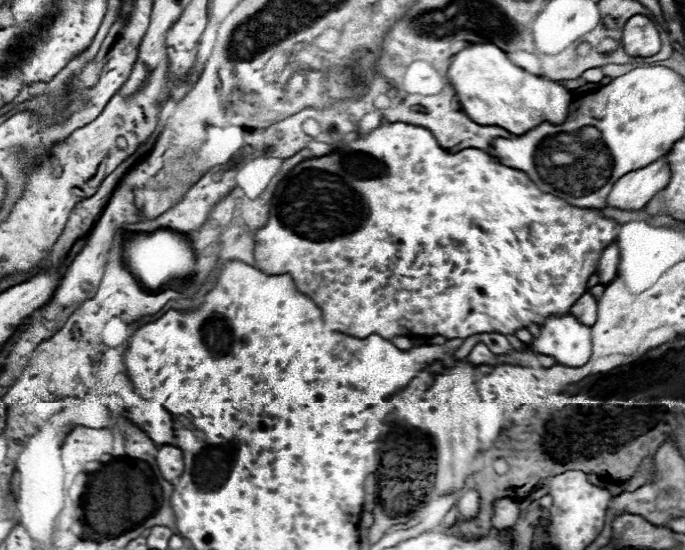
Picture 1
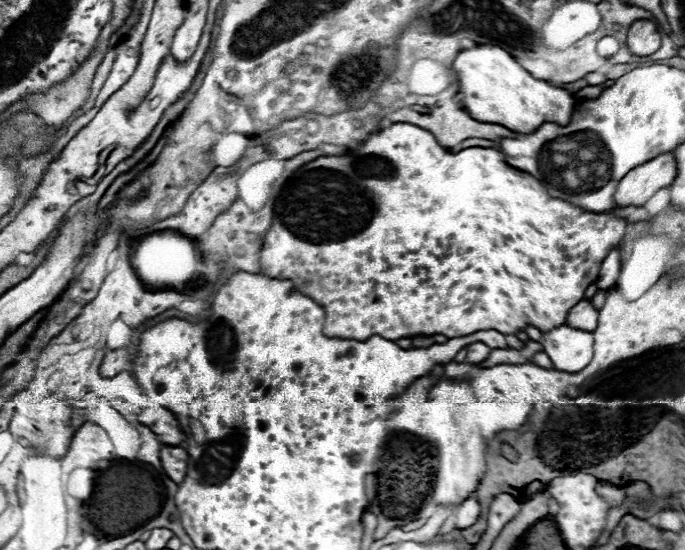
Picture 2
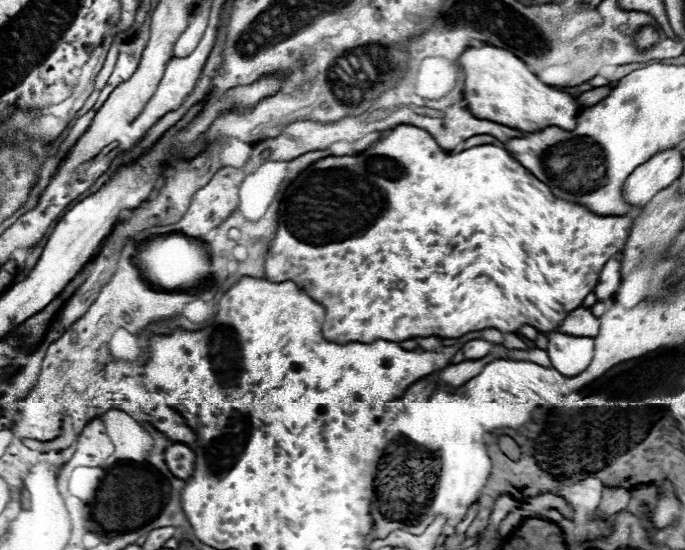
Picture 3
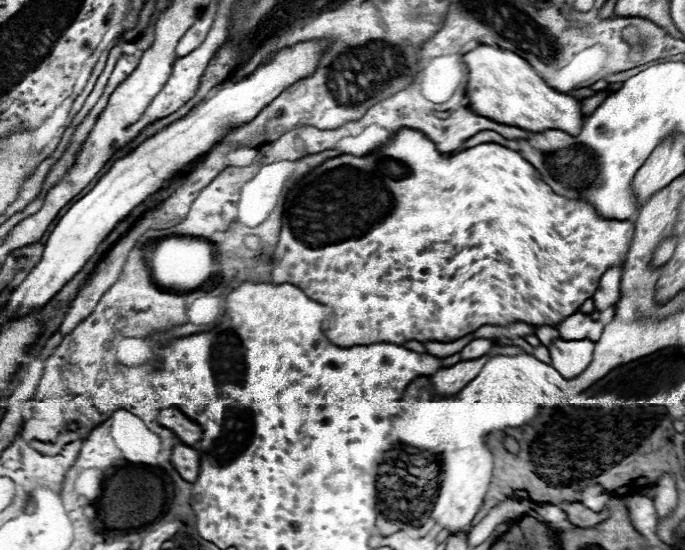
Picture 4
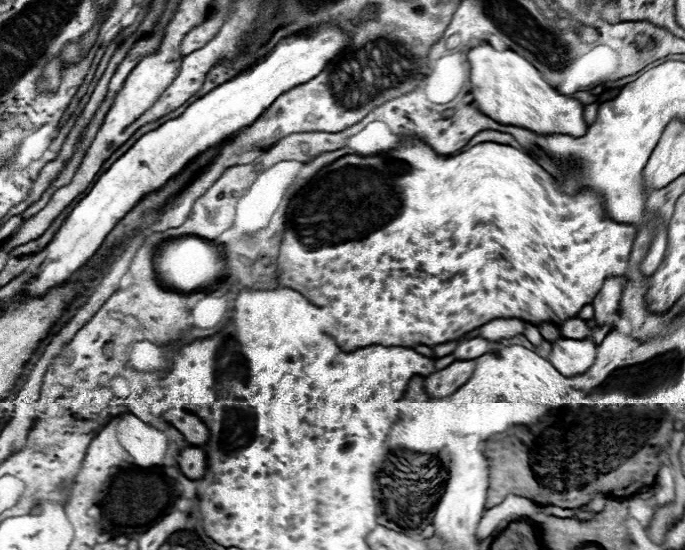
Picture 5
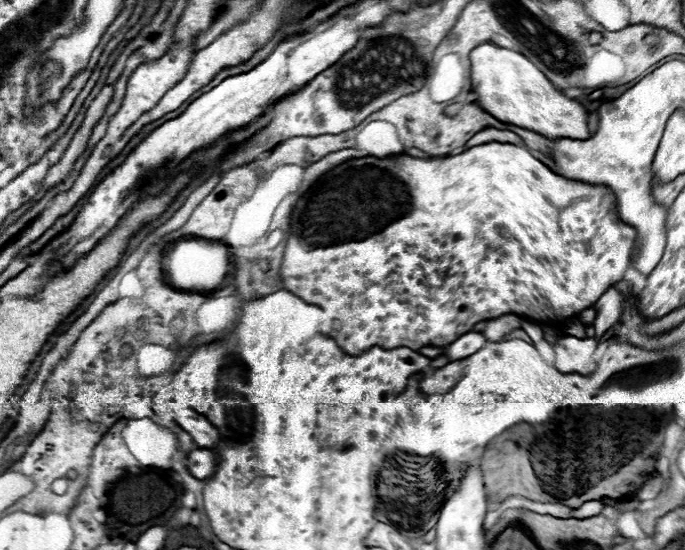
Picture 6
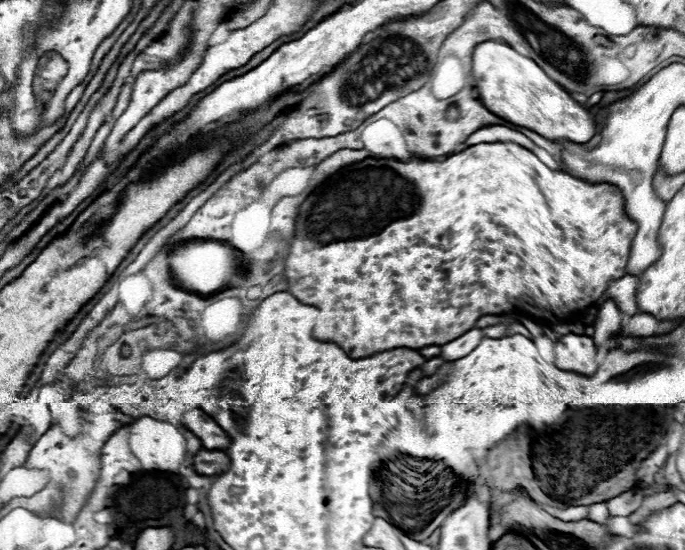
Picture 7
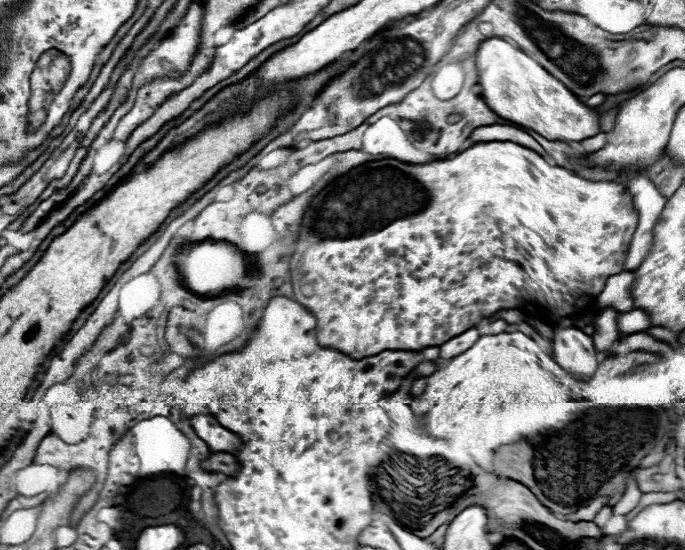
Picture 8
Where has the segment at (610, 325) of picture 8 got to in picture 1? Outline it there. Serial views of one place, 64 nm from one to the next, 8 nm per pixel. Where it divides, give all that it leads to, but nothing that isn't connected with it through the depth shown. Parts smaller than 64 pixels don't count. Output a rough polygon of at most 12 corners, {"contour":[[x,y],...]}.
{"contour":[[618,244],[604,248],[598,260],[600,284],[618,274]]}

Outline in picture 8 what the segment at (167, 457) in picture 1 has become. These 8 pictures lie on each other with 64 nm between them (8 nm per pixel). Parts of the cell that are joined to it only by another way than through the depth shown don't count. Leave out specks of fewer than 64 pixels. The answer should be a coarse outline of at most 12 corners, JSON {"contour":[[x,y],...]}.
{"contour":[[212,452],[200,466],[232,476],[240,464],[228,452]]}

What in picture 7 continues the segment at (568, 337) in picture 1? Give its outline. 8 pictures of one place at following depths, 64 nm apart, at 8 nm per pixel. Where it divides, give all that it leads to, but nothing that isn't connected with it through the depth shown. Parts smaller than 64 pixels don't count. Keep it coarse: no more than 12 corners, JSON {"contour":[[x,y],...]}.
{"contour":[[566,334],[554,342],[556,366],[592,376],[596,344]]}

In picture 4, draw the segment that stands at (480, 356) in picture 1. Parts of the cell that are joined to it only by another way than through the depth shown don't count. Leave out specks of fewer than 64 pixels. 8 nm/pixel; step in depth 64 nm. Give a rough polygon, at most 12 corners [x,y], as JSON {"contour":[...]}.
{"contour":[[472,340],[460,352],[462,360],[488,354],[492,340]]}

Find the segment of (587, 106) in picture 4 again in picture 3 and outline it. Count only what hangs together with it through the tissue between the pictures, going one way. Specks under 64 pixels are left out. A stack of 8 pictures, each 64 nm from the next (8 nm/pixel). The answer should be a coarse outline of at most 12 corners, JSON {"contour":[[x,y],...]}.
{"contour":[[609,86],[593,88],[577,97],[581,107],[593,106],[609,94]]}

